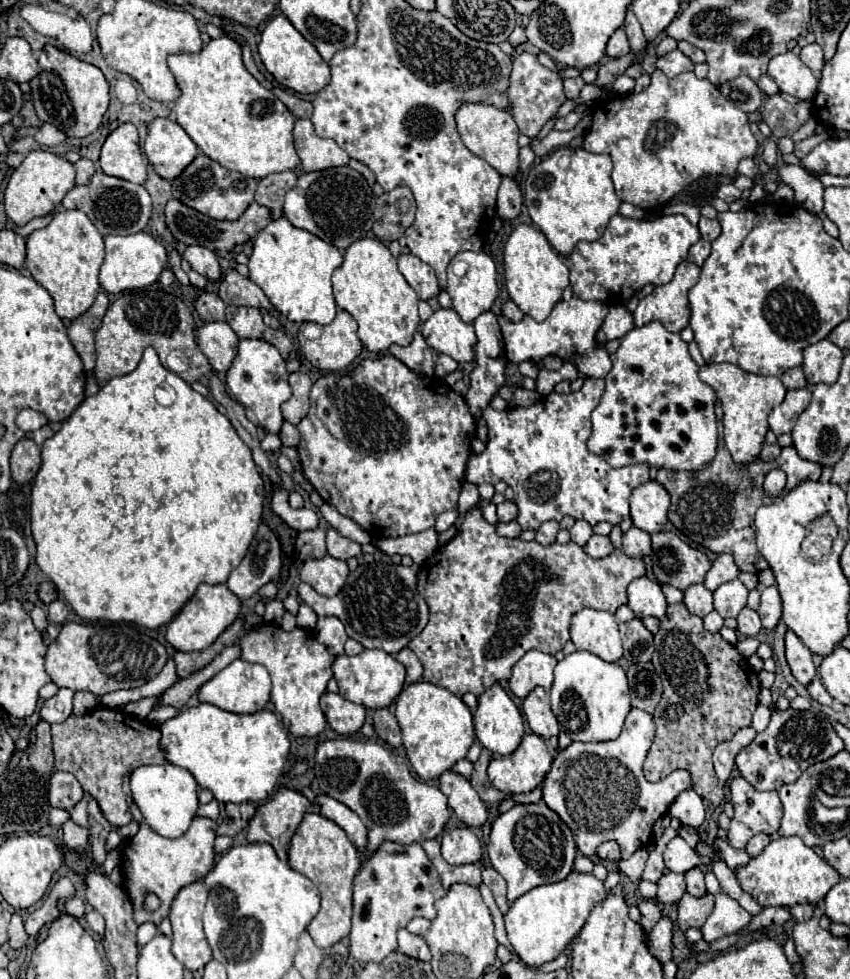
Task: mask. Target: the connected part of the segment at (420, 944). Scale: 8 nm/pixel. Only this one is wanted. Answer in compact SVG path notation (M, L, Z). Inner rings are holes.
M401 928L397 932L399 936L399 946L397 946L397 952L401 954L407 954L411 958L417 958L417 960L425 960L429 962L431 954L429 954L429 946L425 944L425 940L421 936L415 936L411 932L407 932L405 928Z

